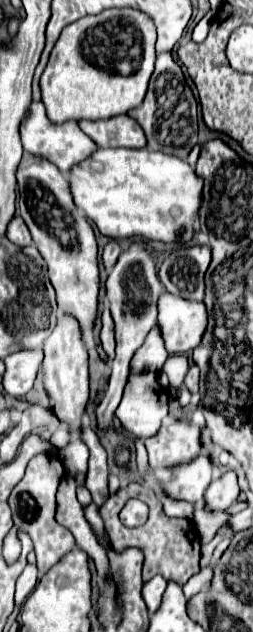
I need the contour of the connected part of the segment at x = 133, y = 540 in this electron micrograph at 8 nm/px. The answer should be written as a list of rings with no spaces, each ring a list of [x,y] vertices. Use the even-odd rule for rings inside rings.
[[[121,477],[119,491],[115,495],[109,495],[109,499],[103,503],[103,507],[99,509],[99,513],[101,513],[103,521],[105,521],[105,529],[109,533],[109,539],[111,539],[111,547],[113,549],[121,551],[121,549],[127,549],[127,547],[139,547],[145,553],[143,581],[149,581],[153,575],[159,573],[167,581],[177,581],[179,585],[185,585],[193,573],[199,573],[199,543],[197,541],[191,541],[187,537],[187,533],[185,533],[185,529],[195,529],[193,523],[187,521],[187,519],[167,517],[163,513],[161,501],[155,497],[155,493],[153,493],[151,487]],[[131,497],[141,499],[149,507],[149,519],[147,519],[147,523],[141,525],[141,527],[137,527],[137,529],[127,529],[119,521],[121,505],[125,505],[125,501],[131,499]]]

